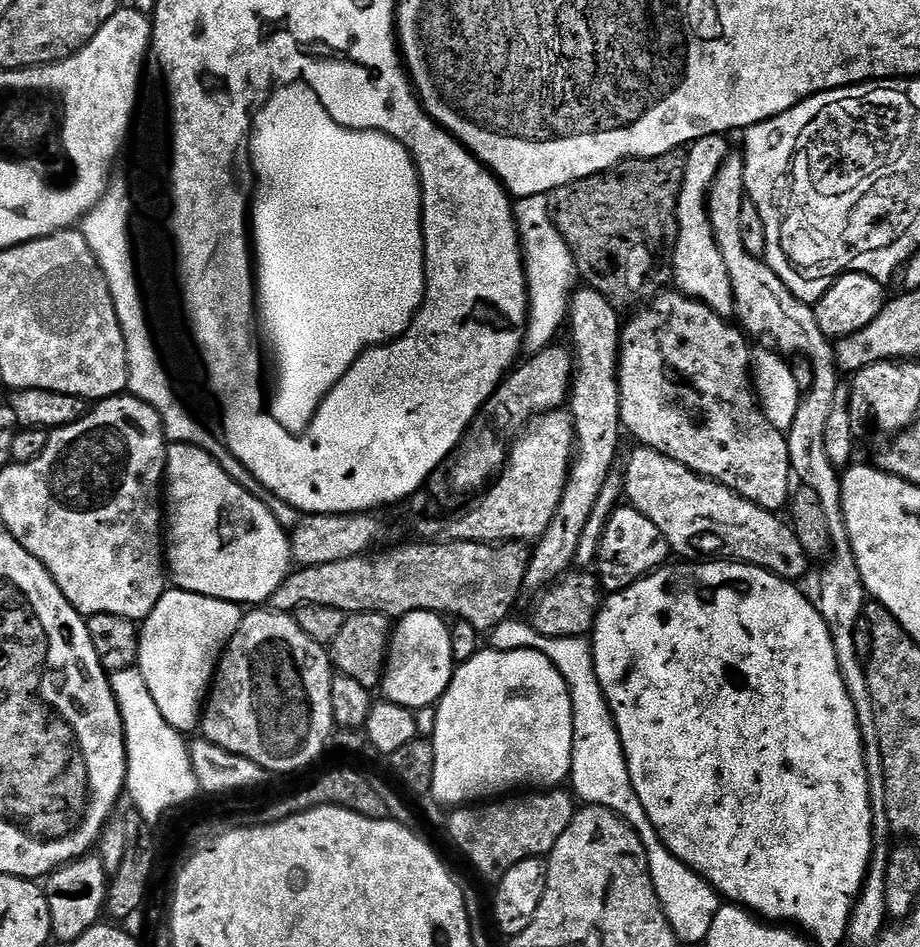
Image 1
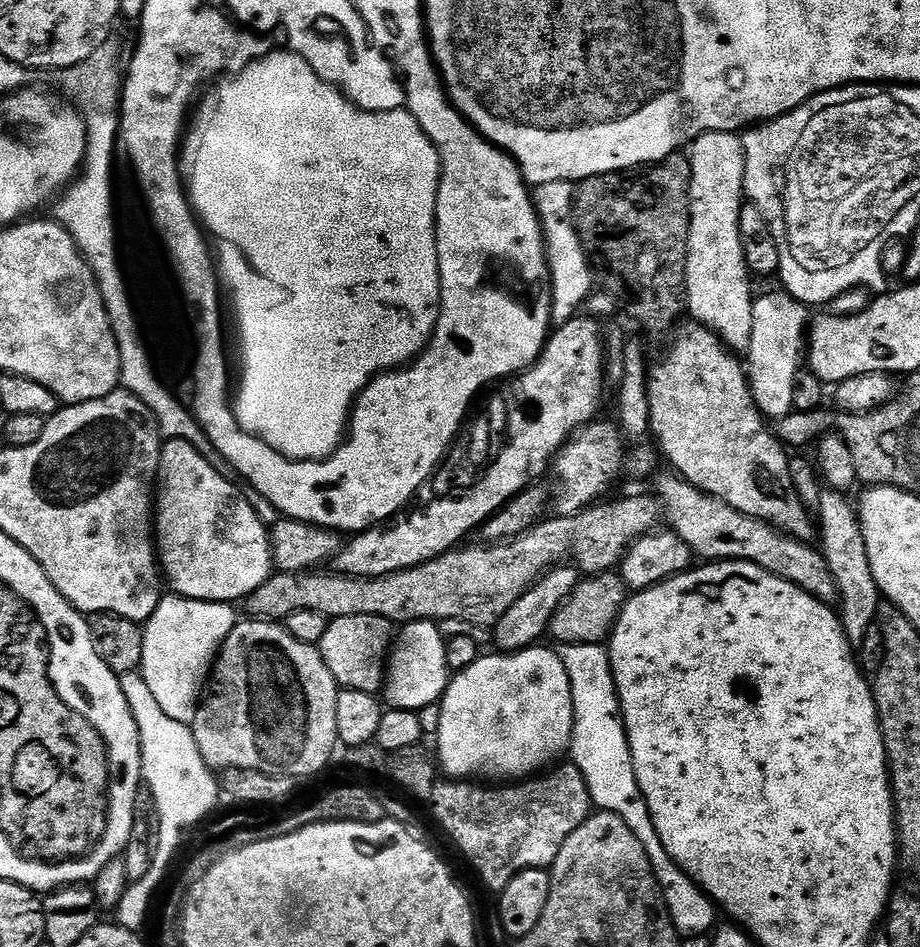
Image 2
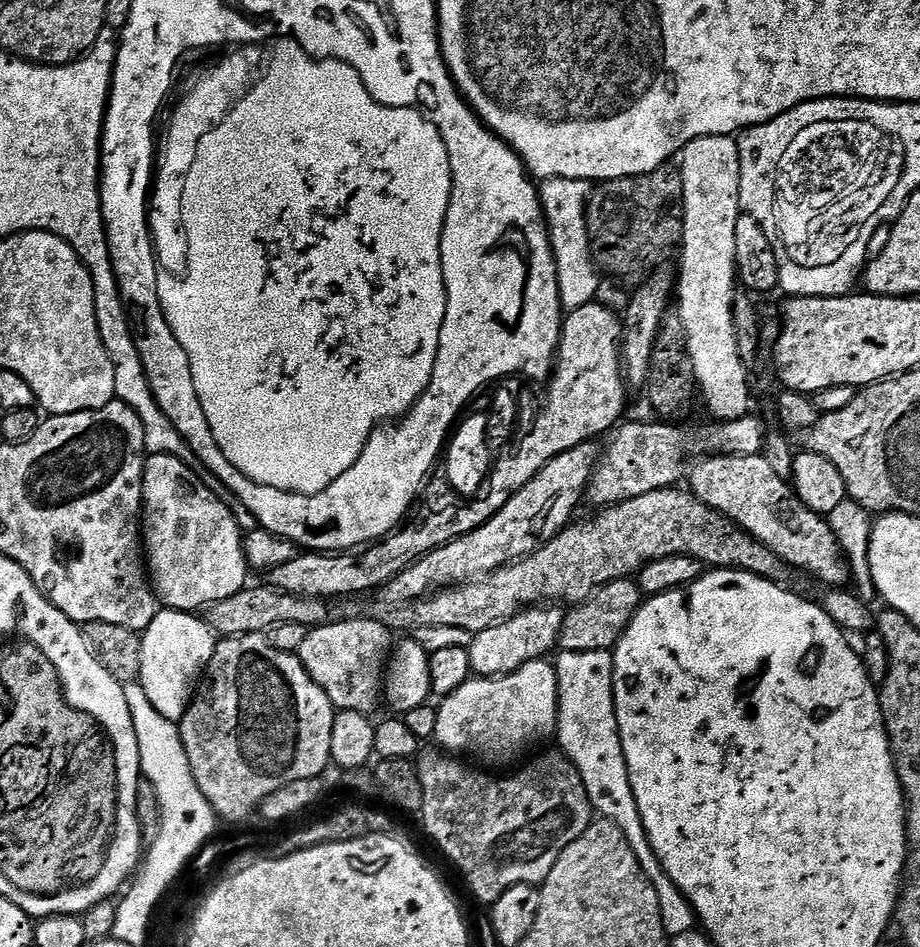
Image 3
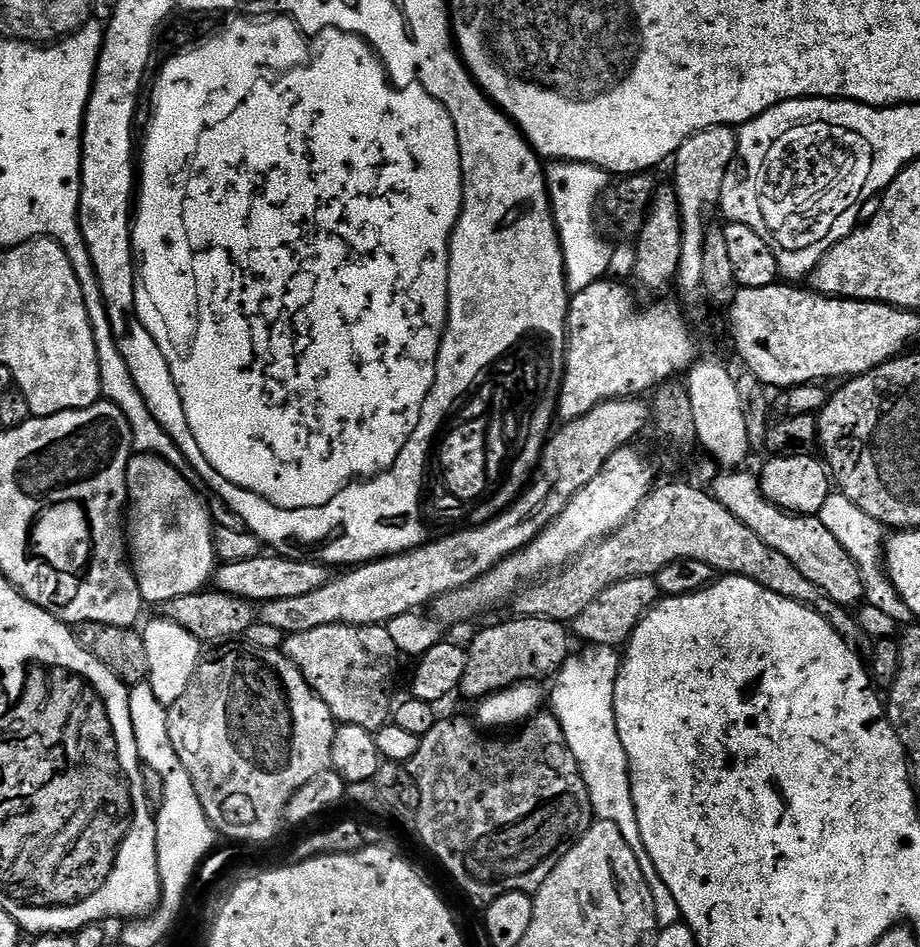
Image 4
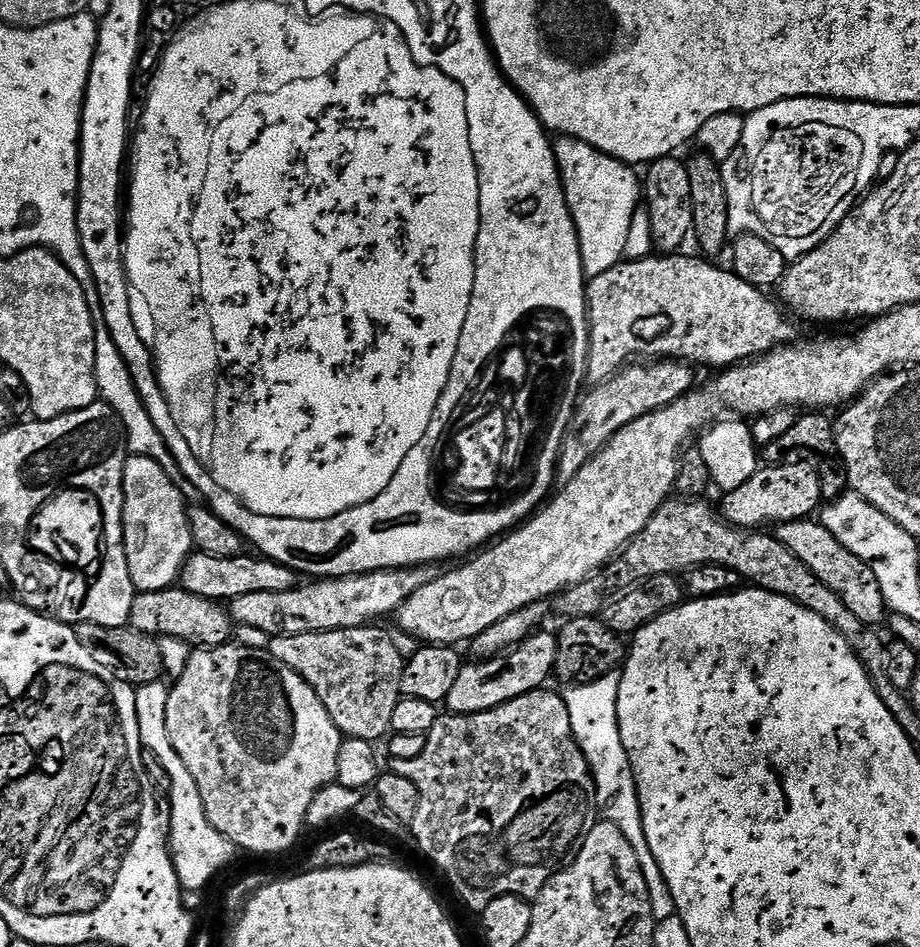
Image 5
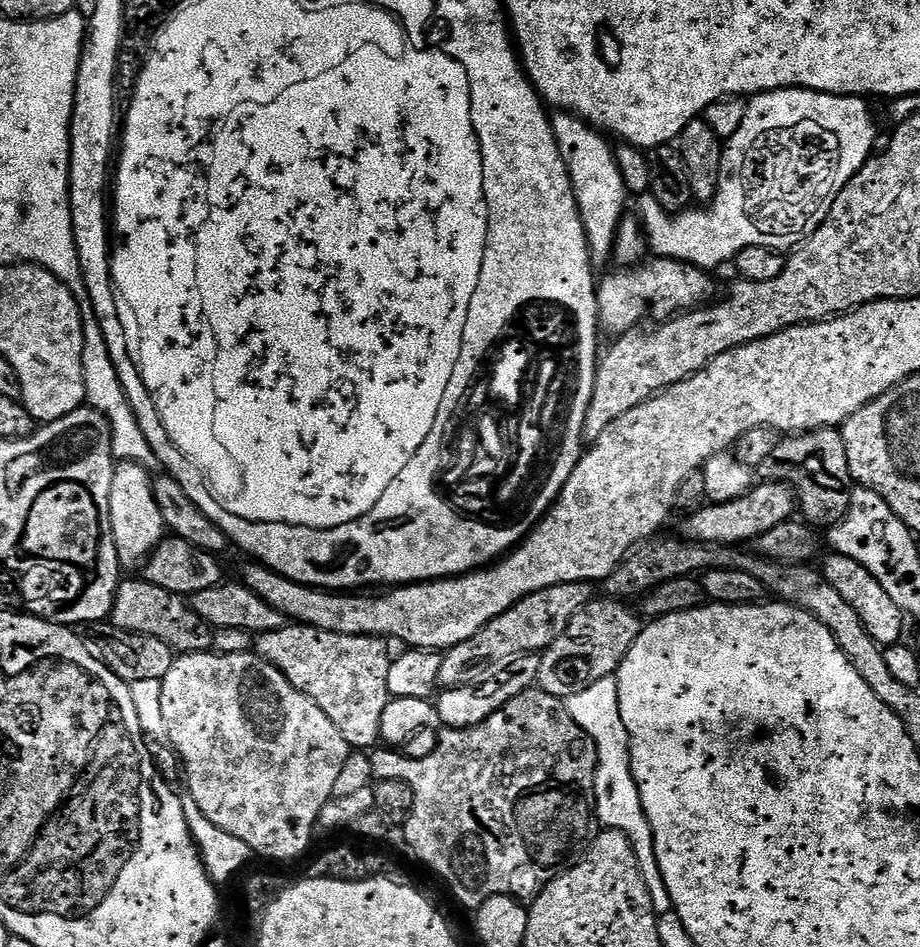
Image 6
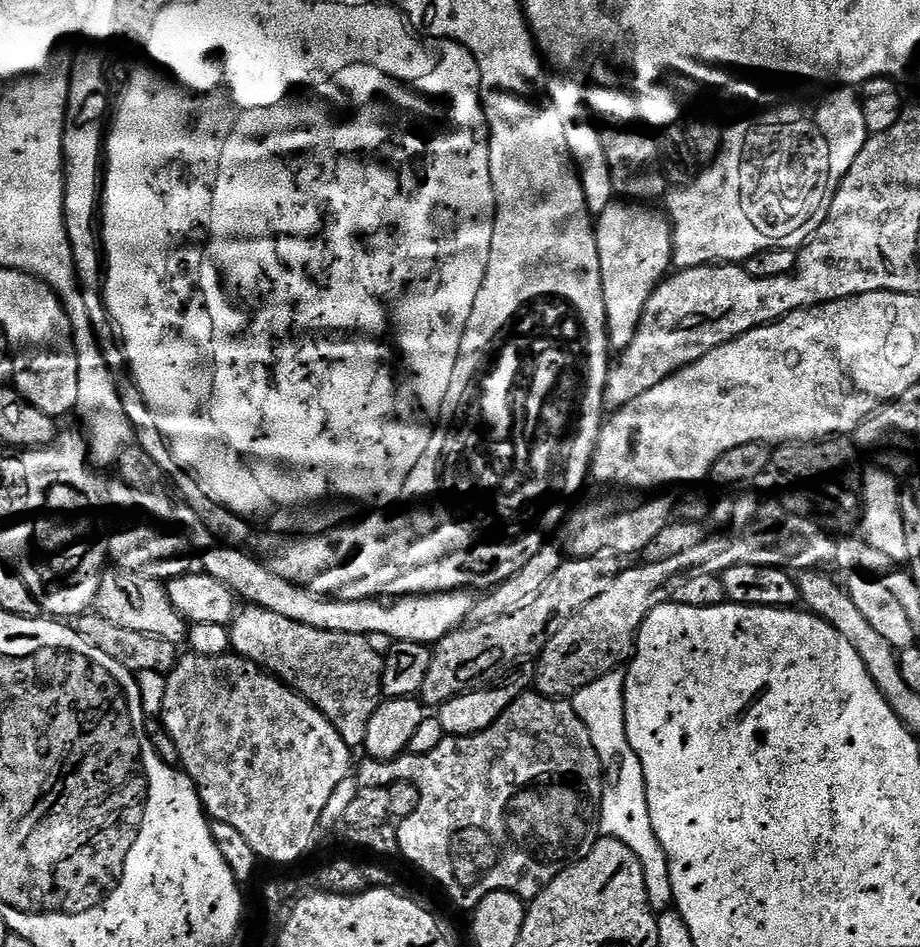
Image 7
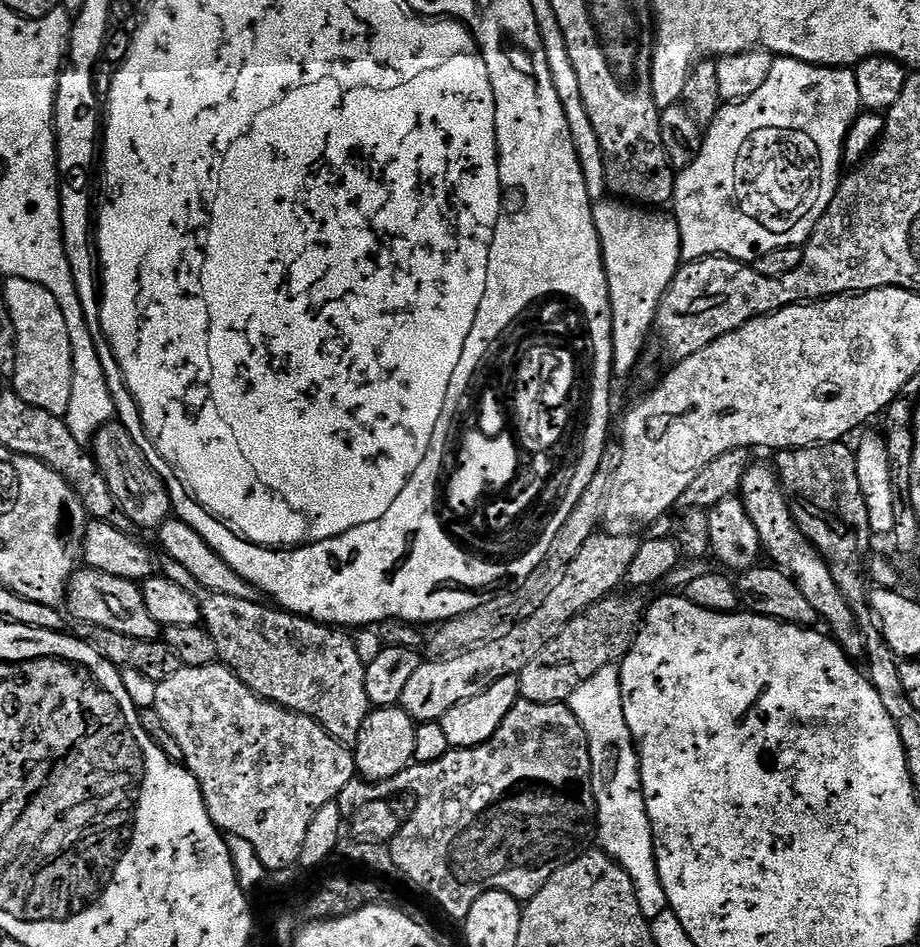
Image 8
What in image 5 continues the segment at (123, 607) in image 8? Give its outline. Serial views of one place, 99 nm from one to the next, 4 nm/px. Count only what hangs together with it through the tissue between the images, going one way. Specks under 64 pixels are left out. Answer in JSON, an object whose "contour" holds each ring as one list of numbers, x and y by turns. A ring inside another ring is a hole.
{"contour":[[179,586,163,588,157,592,139,593,132,606,130,624,147,636,169,636,193,649,217,648,229,643,234,636,234,621,223,603,198,598,198,594,190,594]]}

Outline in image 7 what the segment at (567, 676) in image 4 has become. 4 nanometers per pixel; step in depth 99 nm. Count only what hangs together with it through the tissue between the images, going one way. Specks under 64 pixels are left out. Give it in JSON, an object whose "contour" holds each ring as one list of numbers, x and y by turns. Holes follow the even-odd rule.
{"contour":[[617,670,590,682,590,686,578,690,571,697,570,703,586,726,590,742,594,742,594,750,598,750,602,773,599,831,607,839,625,844,634,854,634,858,638,858,653,912,667,912,673,907,668,859,650,822,642,762,638,762,638,754,634,754,634,746,630,746,630,738,626,734,624,672]]}

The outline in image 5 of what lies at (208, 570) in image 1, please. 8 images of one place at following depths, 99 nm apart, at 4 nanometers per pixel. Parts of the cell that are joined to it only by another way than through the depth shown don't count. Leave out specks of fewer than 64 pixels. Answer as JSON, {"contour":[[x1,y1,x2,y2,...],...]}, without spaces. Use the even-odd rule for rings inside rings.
{"contour":[[129,455,124,464,124,549,137,593,173,587,194,551,188,523,189,505,184,504,180,491,181,485,170,482,158,462]]}

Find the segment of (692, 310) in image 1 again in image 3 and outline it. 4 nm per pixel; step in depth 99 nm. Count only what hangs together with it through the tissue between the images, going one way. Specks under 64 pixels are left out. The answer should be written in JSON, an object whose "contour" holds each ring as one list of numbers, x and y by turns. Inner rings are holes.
{"contour":[[708,454,700,459,704,460,698,461,696,465,693,463,690,468,690,491,697,500,720,513,737,528,744,529,748,535,762,542,770,550,774,550,774,554,781,556,785,564,810,572,817,576,824,586,847,585,849,559,840,548,839,540,827,519,807,508,796,497,796,489,785,477,778,474,778,470,774,470,774,466,770,466,770,462,763,454]]}

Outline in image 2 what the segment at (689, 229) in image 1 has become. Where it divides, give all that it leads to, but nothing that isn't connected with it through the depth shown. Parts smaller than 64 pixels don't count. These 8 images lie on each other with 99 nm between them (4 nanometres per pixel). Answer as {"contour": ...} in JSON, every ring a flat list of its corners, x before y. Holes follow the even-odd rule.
{"contour":[[704,132,697,140,691,141,692,181,690,182,690,238,688,239,688,261,684,279,686,308,691,319,704,324,715,332,729,348,737,353,747,353,751,344,753,325,752,284,748,281,750,269,744,257,744,243,740,237,740,209,746,200,744,191,744,142,734,132]]}

